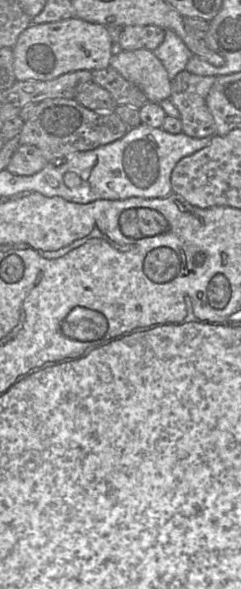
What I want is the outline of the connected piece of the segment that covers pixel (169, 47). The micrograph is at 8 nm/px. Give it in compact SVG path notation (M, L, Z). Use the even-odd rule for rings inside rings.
M165 30L164 41L152 52L164 65L168 76L173 80L177 74L186 70L186 64L193 53L172 30Z

